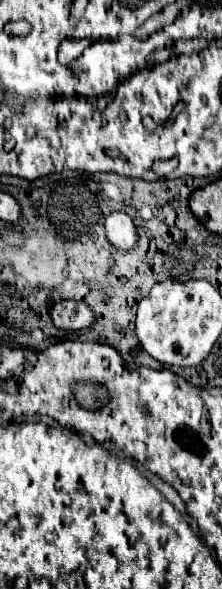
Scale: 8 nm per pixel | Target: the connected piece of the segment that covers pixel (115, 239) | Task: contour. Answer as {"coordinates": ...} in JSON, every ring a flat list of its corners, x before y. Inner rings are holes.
{"coordinates":[[121,211,111,213,105,219,105,231,107,231,109,241,121,251,133,249,133,245,137,241,137,229,135,229,131,217,127,213,121,213]]}

